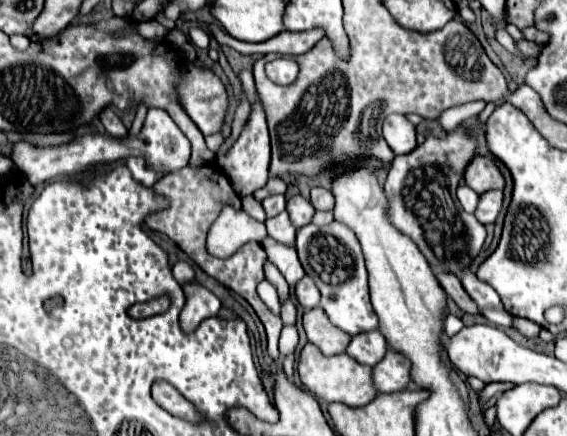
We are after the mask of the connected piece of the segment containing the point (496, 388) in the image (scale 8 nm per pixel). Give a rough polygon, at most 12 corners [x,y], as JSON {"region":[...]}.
{"region":[[489,383],[479,393],[481,415],[485,419],[485,405],[493,395],[513,387],[511,383]]}

